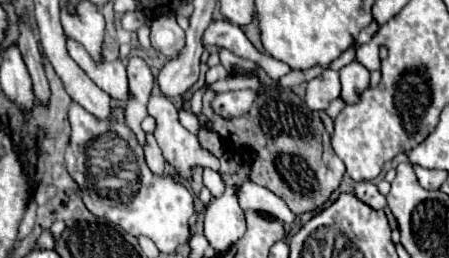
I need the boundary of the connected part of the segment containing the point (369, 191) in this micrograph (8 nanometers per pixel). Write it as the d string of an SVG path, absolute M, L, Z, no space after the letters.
M359 181L355 191L353 191L361 201L371 205L373 209L383 209L387 205L387 199L383 193L379 193L377 185L373 181Z

